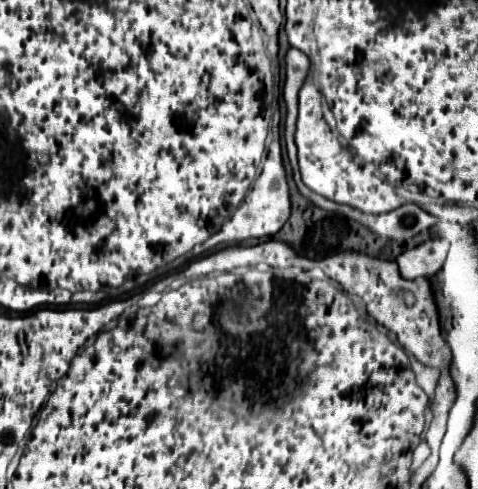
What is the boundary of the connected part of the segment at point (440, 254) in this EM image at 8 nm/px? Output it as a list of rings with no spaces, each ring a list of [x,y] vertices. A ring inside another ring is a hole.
[[[441,238],[427,240],[413,250],[405,250],[401,256],[397,256],[399,274],[407,280],[415,280],[421,276],[431,278],[443,266],[447,250],[449,250],[449,242]]]

